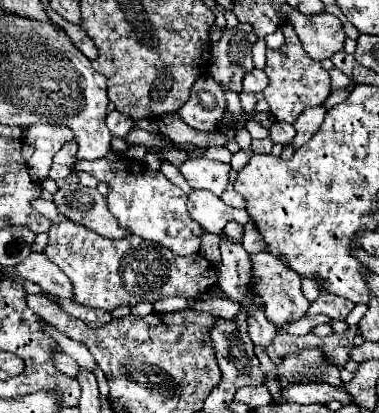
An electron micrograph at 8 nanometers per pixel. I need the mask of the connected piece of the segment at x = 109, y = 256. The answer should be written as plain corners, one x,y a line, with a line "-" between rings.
33,199
31,203
35,211
53,221
45,255
69,277
73,285
73,299
81,305
111,311
119,305
131,307
141,301
155,303
167,295
191,299
217,285
215,265
209,263
201,253
181,257
167,247
161,247
159,243
149,243
137,235
107,239
63,217
59,211
55,211
55,205
51,201

